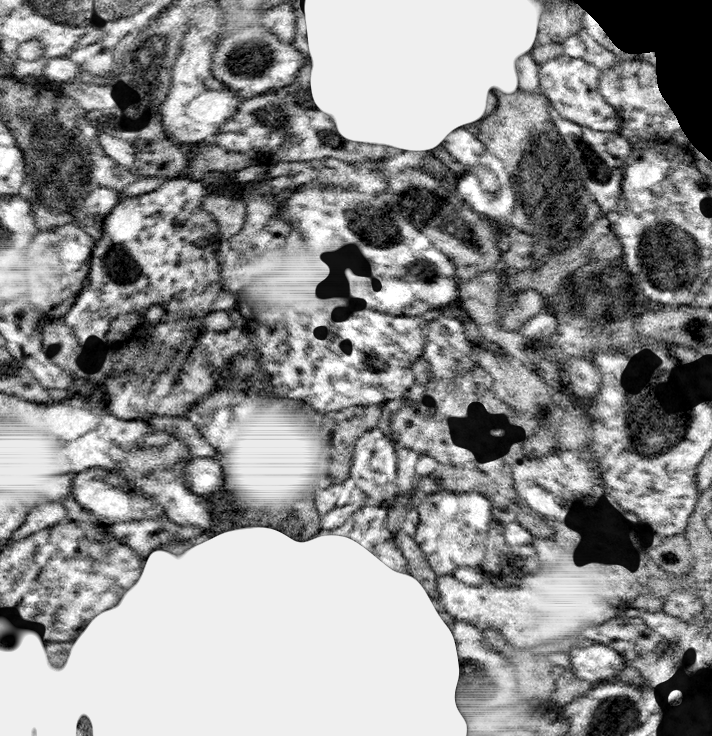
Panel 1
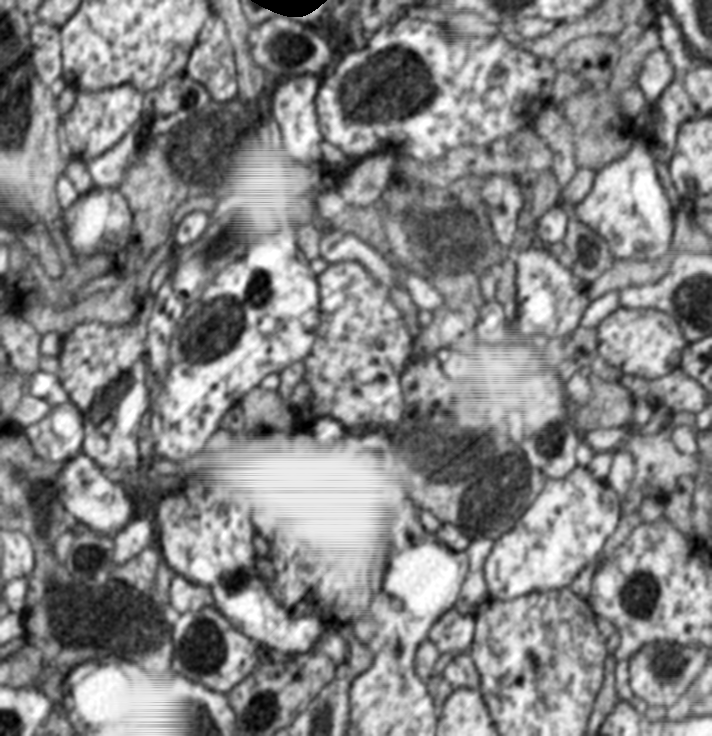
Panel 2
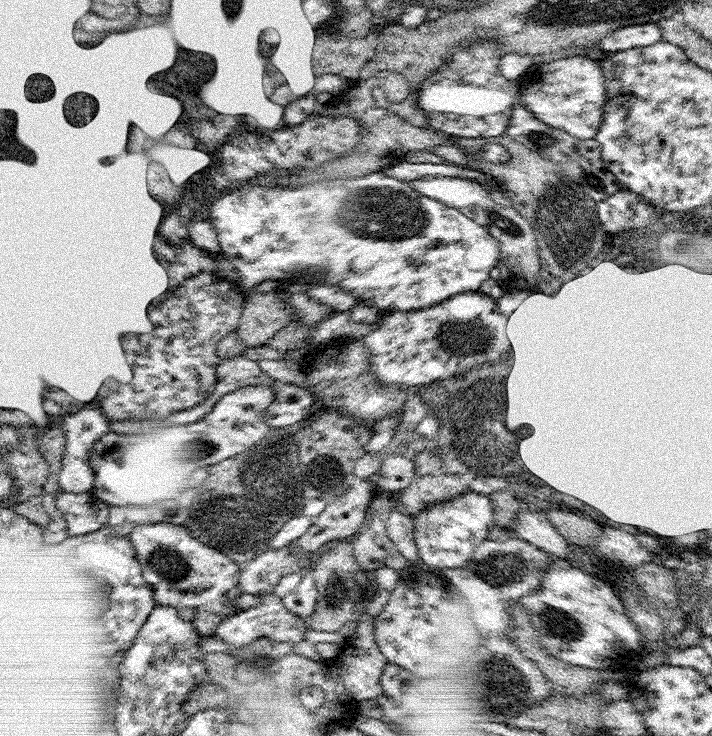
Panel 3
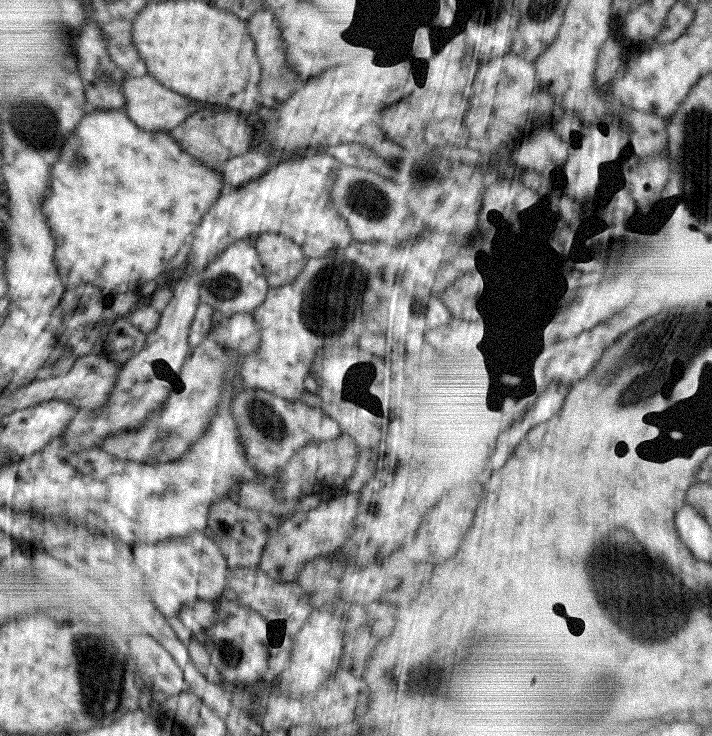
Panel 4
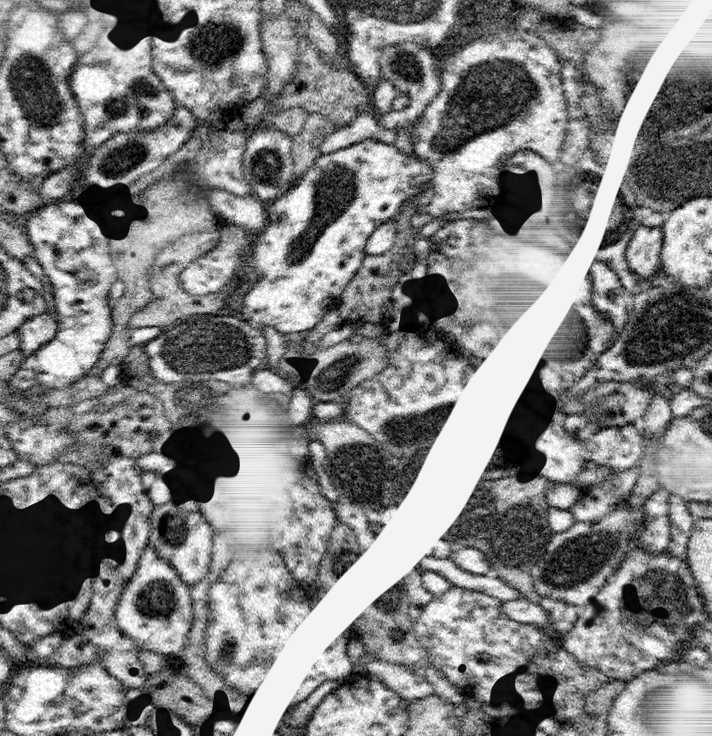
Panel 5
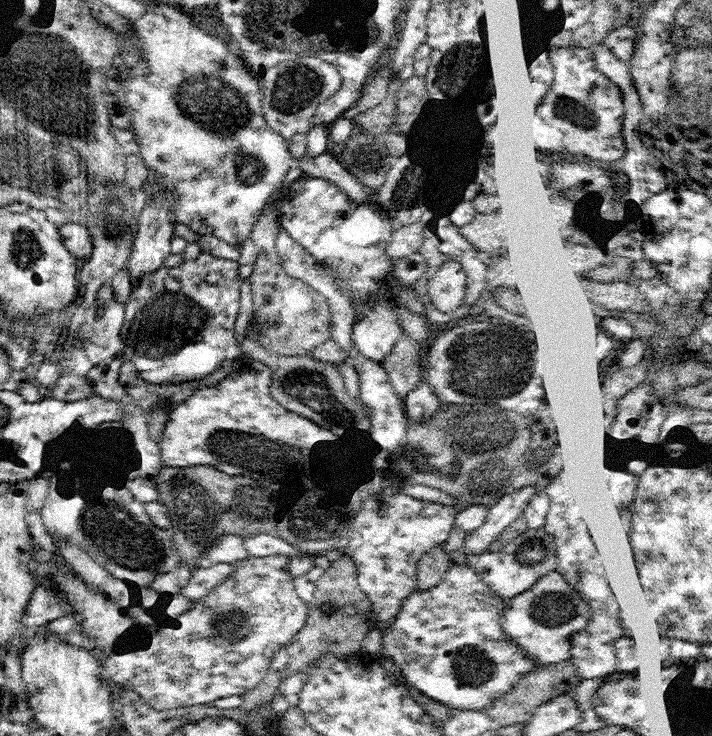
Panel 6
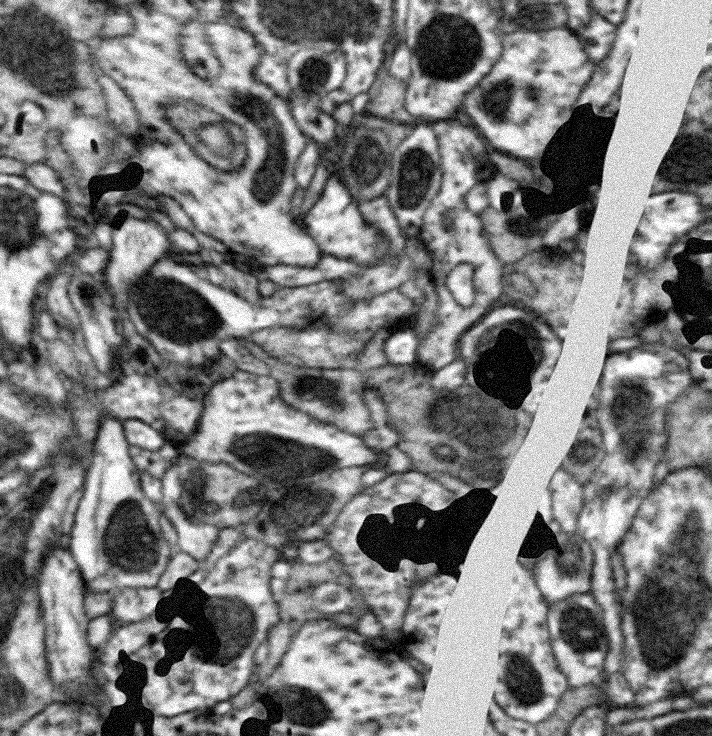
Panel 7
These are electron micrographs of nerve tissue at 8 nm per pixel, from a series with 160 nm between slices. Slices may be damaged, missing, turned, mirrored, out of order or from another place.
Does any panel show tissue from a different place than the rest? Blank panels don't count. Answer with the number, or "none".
4

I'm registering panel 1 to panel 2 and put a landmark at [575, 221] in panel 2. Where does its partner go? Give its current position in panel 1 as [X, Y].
[536, 556]

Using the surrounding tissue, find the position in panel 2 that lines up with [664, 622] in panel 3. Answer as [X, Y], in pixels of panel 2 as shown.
[629, 135]

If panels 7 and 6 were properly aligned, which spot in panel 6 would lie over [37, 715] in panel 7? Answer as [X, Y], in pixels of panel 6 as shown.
[27, 715]

